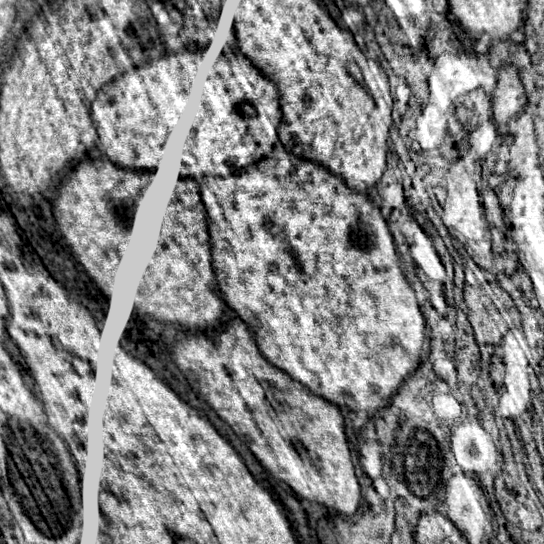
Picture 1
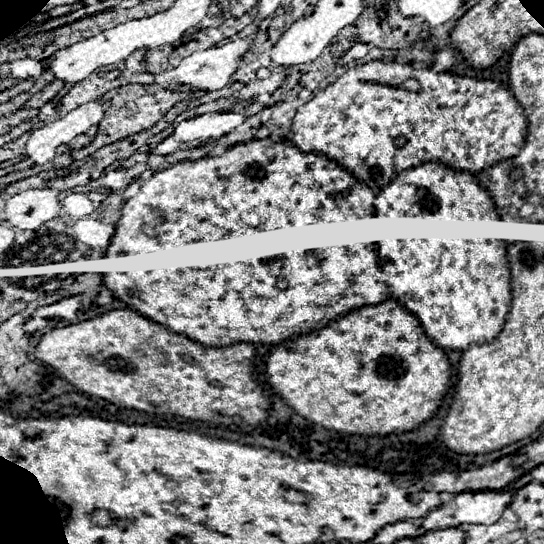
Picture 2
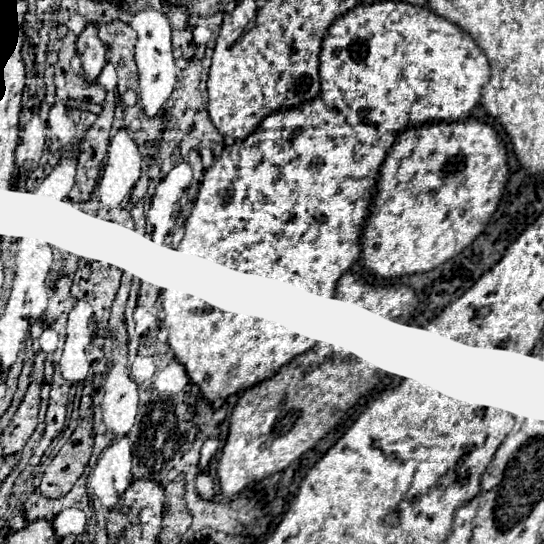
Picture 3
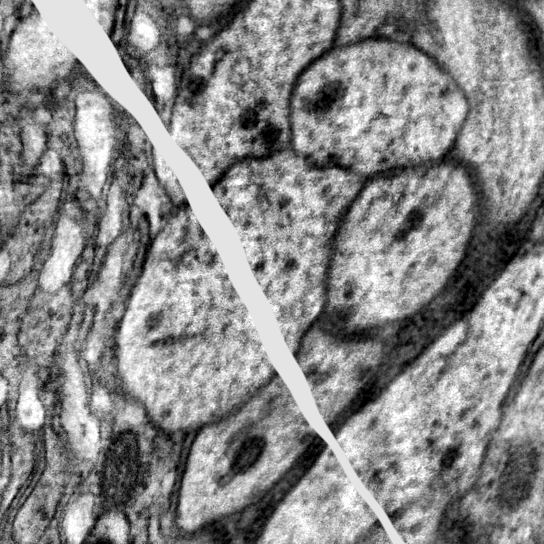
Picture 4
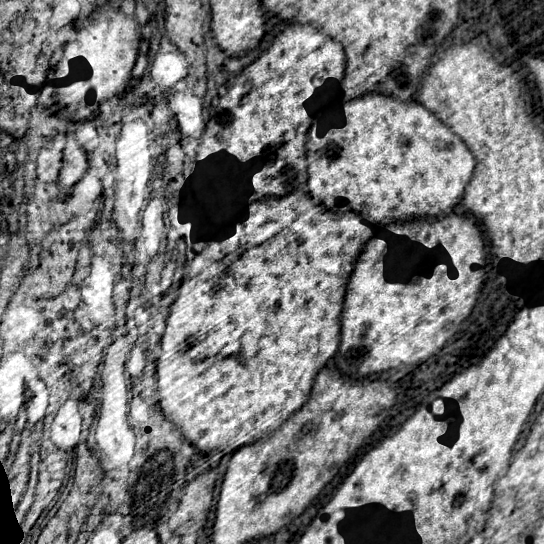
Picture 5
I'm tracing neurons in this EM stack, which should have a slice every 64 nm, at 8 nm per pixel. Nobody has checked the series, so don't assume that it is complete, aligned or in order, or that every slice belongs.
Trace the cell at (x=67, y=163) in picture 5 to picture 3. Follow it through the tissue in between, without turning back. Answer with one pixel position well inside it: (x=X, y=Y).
(x=93, y=53)

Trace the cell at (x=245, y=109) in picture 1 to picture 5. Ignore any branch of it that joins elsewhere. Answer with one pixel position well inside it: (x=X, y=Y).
(x=396, y=162)

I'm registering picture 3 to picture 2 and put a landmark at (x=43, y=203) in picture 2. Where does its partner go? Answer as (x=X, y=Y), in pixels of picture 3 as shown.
(x=120, y=397)

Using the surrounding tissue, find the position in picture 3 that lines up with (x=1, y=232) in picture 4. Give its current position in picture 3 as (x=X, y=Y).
(x=54, y=155)

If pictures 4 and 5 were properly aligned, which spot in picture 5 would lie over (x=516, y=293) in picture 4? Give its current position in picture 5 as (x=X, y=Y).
(x=528, y=340)

